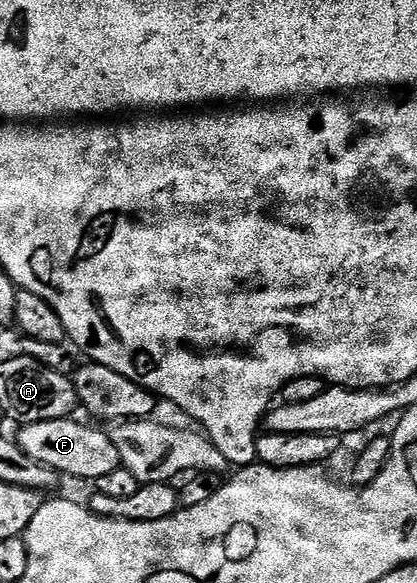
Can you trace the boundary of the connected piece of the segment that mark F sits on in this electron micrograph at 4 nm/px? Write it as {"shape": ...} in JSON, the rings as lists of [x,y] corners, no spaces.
{"shape":[[[76,417],[26,423],[19,428],[18,442],[23,451],[34,457],[34,461],[54,469],[61,476],[73,475],[76,479],[95,481],[121,465],[111,434],[107,430],[99,431],[91,427],[96,425],[88,423],[79,423]]]}

